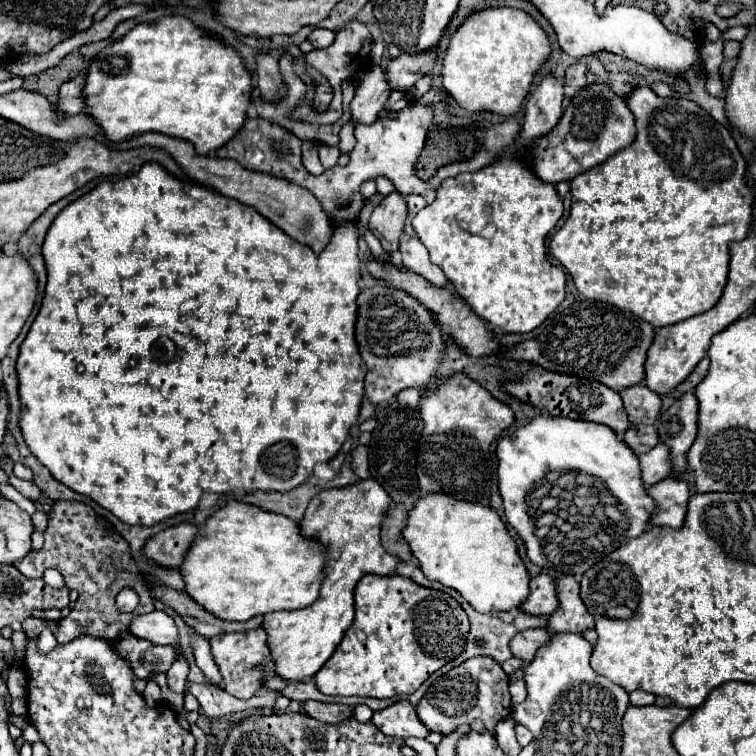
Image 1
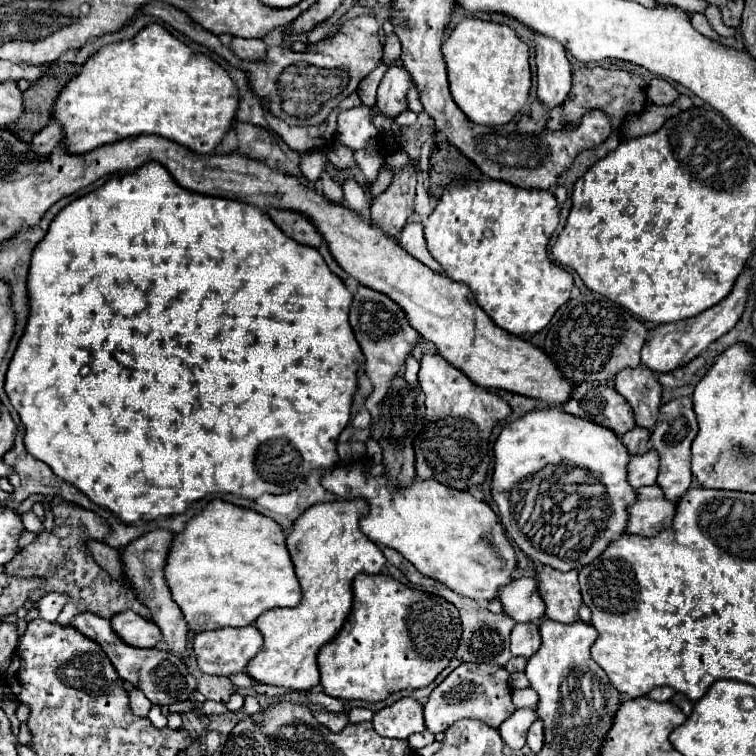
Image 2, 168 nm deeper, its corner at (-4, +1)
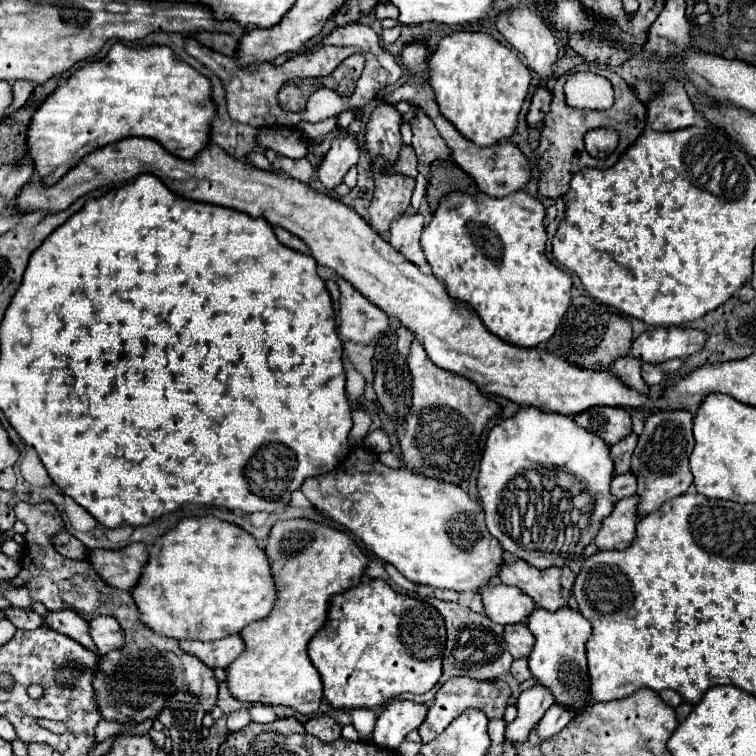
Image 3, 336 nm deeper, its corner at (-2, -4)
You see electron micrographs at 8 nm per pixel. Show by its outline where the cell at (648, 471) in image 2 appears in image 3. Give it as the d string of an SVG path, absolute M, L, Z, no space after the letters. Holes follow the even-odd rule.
M623 473L613 477L611 481L611 493L615 499L623 499L623 497L631 497L637 493L637 481L633 473Z

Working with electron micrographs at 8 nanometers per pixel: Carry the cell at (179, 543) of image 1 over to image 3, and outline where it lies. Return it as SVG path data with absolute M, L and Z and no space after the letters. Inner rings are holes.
M131 543L117 551L91 549L87 551L87 559L107 585L131 591L147 563L147 549L143 543Z

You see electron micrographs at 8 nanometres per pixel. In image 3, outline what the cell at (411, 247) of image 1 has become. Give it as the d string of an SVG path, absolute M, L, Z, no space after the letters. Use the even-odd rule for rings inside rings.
M403 213L399 219L391 223L389 243L393 249L405 255L407 261L415 263L421 269L427 269L427 259L421 249L421 231L423 231L423 215L421 213Z

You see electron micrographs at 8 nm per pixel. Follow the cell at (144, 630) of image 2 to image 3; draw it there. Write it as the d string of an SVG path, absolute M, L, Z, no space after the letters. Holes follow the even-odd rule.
M95 617L89 621L89 633L95 639L97 653L105 655L113 649L123 647L123 631L119 623L111 617Z

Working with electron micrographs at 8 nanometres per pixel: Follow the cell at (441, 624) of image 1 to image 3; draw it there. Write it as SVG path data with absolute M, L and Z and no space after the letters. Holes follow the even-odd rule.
M371 579L331 597L327 621L309 643L309 657L323 681L323 693L335 709L371 709L401 693L425 693L441 677L445 623L433 605L393 591L383 579Z

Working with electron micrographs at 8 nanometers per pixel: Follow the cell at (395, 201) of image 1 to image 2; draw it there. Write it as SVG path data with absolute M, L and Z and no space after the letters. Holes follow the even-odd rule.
M407 164L391 182L391 186L373 200L371 222L383 230L389 238L397 238L413 214L417 174Z

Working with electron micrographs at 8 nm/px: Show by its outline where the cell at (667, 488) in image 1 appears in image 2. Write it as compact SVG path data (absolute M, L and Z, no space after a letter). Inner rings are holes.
M657 484L643 486L637 490L637 502L629 508L629 514L629 534L655 536L657 532L673 526L675 502L665 500L665 494L657 488Z

